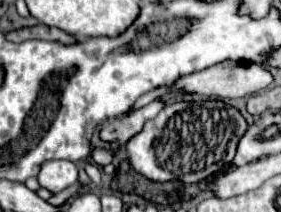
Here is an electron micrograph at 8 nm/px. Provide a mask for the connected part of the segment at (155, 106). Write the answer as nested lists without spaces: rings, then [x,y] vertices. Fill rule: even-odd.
[[[151,101],[149,105],[145,105],[141,109],[135,109],[135,111],[129,111],[127,115],[109,119],[101,125],[101,135],[99,137],[105,143],[115,143],[113,153],[117,153],[117,149],[127,145],[127,139],[131,139],[131,135],[137,135],[143,129],[145,121],[153,119],[161,109],[163,109],[161,101]]]

